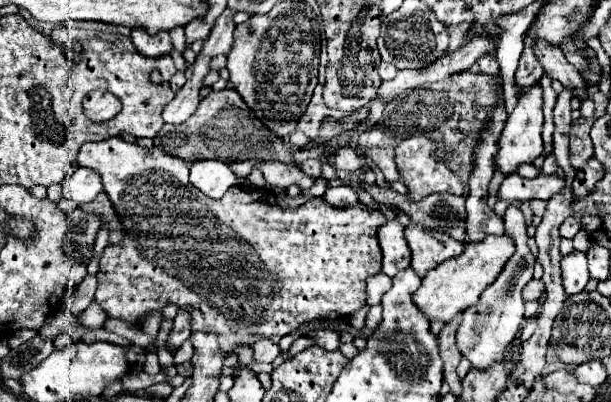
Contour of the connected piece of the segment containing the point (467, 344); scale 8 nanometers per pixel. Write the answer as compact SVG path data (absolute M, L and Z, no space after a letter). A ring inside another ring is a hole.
M510 205L506 209L504 223L506 223L506 235L514 241L516 251L510 257L510 261L506 261L498 279L490 285L490 289L486 289L480 303L474 309L468 311L470 319L462 319L462 323L458 327L458 333L456 333L460 353L464 357L468 357L472 367L476 367L476 369L486 369L492 361L502 359L504 349L512 345L512 341L518 333L518 327L524 319L524 301L520 297L520 291L532 279L532 269L534 269L536 263L536 258L530 253L527 245L528 225L524 221L522 211L516 205Z

